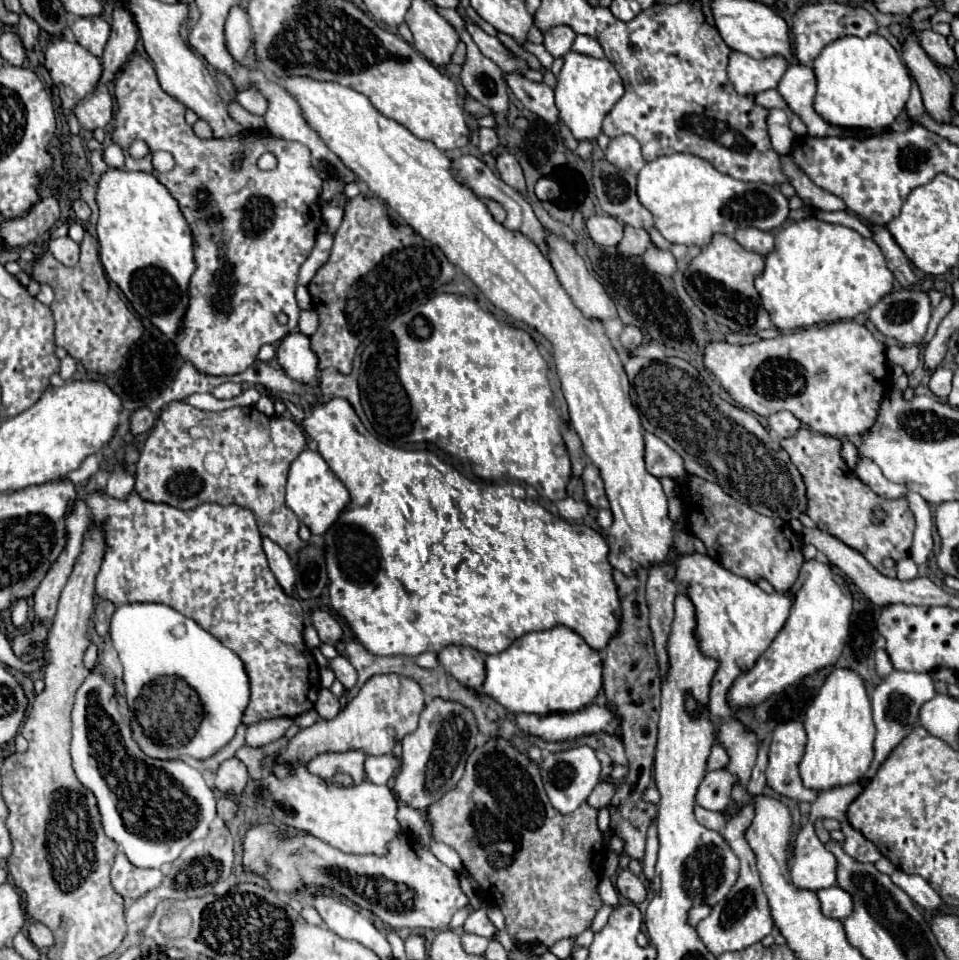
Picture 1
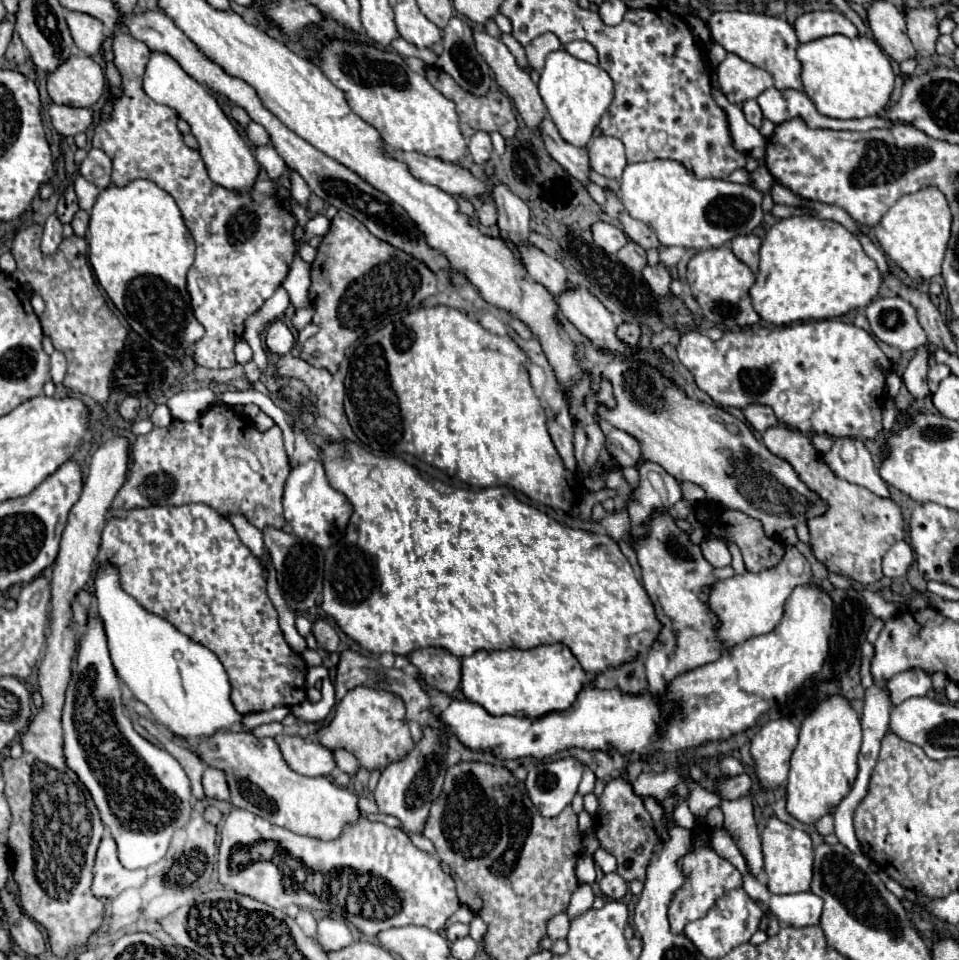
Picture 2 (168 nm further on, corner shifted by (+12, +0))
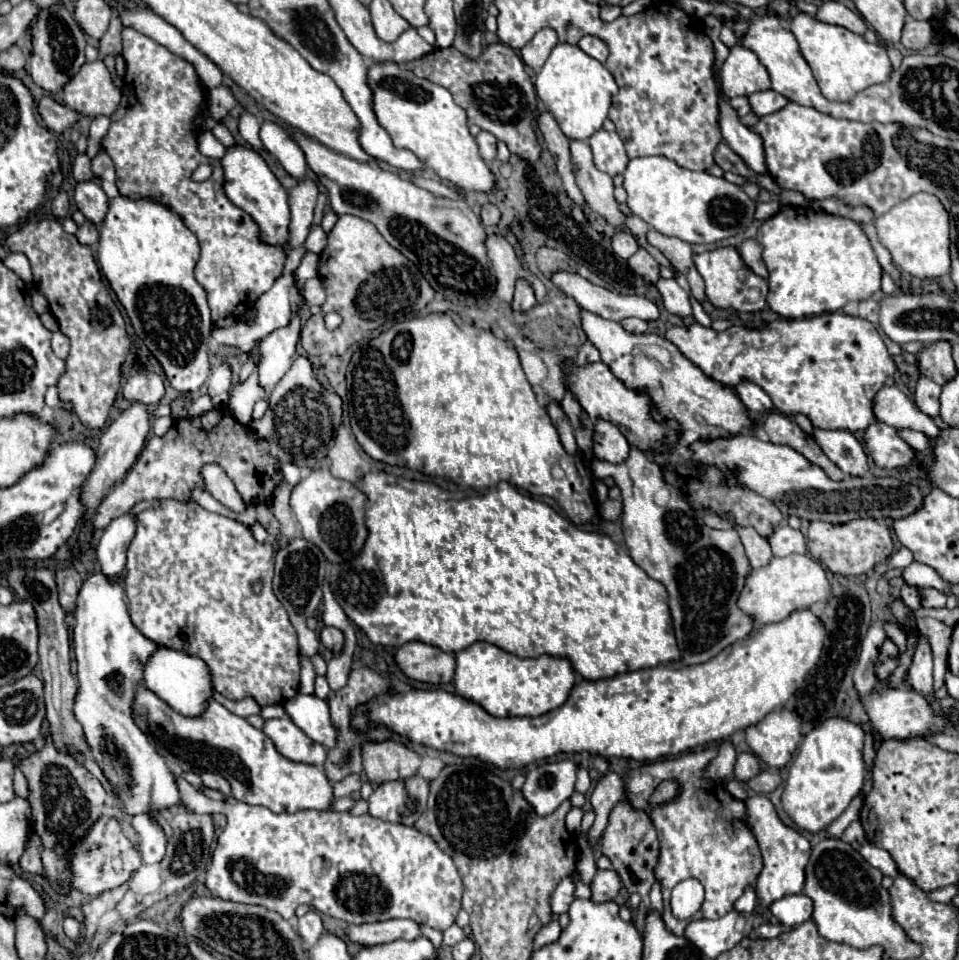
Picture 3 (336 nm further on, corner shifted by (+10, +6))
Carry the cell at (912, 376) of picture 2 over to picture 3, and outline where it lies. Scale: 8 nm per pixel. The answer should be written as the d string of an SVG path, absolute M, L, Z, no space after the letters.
M920 376L916 384L916 394L914 394L914 402L918 410L930 418L940 416L940 392L942 388L936 382L928 380L926 376Z

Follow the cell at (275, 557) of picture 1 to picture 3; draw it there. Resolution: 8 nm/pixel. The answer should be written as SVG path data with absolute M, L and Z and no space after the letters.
M204 464L202 466L202 480L210 496L214 496L220 504L228 506L234 512L244 512L246 504L234 488L234 482L228 478L220 464Z

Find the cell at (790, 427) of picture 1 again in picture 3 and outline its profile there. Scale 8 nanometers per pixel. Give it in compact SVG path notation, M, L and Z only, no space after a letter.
M750 380L738 382L736 384L736 392L738 392L740 400L746 404L746 408L750 412L754 412L754 414L764 414L764 412L770 412L774 408L770 396L760 386L756 386Z

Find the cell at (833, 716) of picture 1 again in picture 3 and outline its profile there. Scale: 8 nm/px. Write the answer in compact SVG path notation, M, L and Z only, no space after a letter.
M842 718L824 720L824 724L804 736L802 746L792 760L786 788L782 792L784 812L800 830L810 834L822 832L848 808L852 798L860 794L866 776L862 748L864 730Z

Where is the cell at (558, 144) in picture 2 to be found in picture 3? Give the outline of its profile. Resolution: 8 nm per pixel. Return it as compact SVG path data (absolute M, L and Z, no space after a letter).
M574 140L570 144L572 160L576 164L576 182L580 184L580 190L584 192L584 198L588 200L588 206L600 214L610 226L624 228L626 216L618 208L618 202L614 200L614 186L612 178L600 170L596 170L592 162L592 152L586 142Z

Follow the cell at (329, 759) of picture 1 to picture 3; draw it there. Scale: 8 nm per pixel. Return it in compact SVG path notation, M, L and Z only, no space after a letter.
M288 716L266 720L262 732L274 742L276 750L292 762L322 766L326 760L326 748L310 740Z

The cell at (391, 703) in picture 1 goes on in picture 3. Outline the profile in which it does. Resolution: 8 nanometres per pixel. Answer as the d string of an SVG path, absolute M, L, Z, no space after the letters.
M382 742L382 744L364 744L362 746L364 770L368 780L374 784L390 782L390 780L408 780L416 776L420 768L420 756L410 748L396 744L396 742Z

